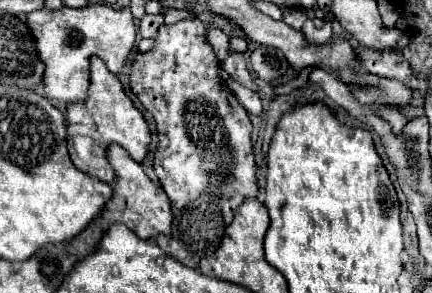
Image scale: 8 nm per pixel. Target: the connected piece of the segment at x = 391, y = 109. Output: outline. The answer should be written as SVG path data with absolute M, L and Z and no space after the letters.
M382 106L378 114L394 128L394 132L400 132L408 122L402 114L402 108L398 108L398 106Z

